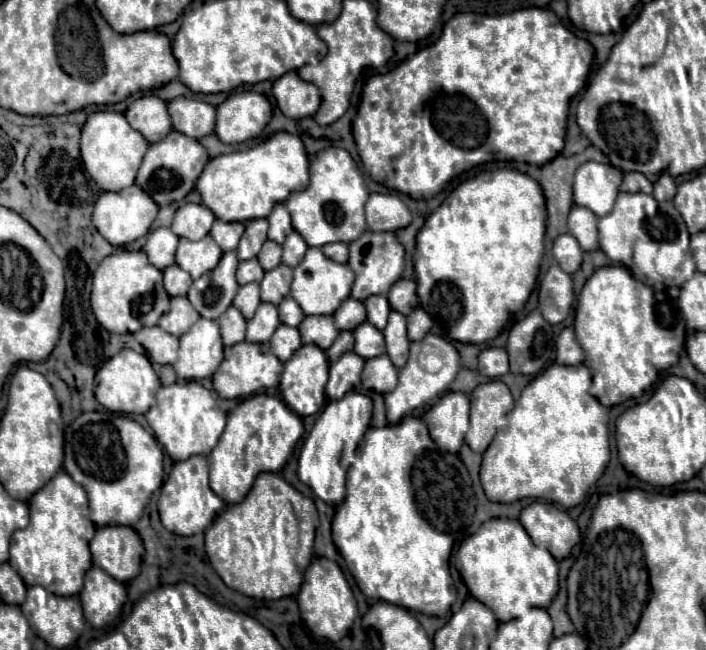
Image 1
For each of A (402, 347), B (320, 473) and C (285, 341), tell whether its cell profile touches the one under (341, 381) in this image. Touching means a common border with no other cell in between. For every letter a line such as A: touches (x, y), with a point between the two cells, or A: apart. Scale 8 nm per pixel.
A: apart
B: touches (344, 395)
C: apart

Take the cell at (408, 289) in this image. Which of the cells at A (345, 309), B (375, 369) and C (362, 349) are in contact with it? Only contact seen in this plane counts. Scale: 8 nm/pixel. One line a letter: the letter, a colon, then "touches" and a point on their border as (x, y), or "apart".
A: apart
B: apart
C: apart

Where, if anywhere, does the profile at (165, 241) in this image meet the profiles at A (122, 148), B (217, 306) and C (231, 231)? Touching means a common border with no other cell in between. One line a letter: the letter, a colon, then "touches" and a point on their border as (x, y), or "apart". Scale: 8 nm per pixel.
A: apart
B: apart
C: apart

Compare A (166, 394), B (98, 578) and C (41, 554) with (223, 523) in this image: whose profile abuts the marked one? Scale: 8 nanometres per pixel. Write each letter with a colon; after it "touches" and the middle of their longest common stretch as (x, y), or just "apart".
A: apart
B: apart
C: apart

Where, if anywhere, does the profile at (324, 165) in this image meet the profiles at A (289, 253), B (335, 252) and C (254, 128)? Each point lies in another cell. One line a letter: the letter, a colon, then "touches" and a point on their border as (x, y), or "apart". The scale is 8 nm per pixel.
A: touches (302, 236)
B: touches (333, 242)
C: apart

